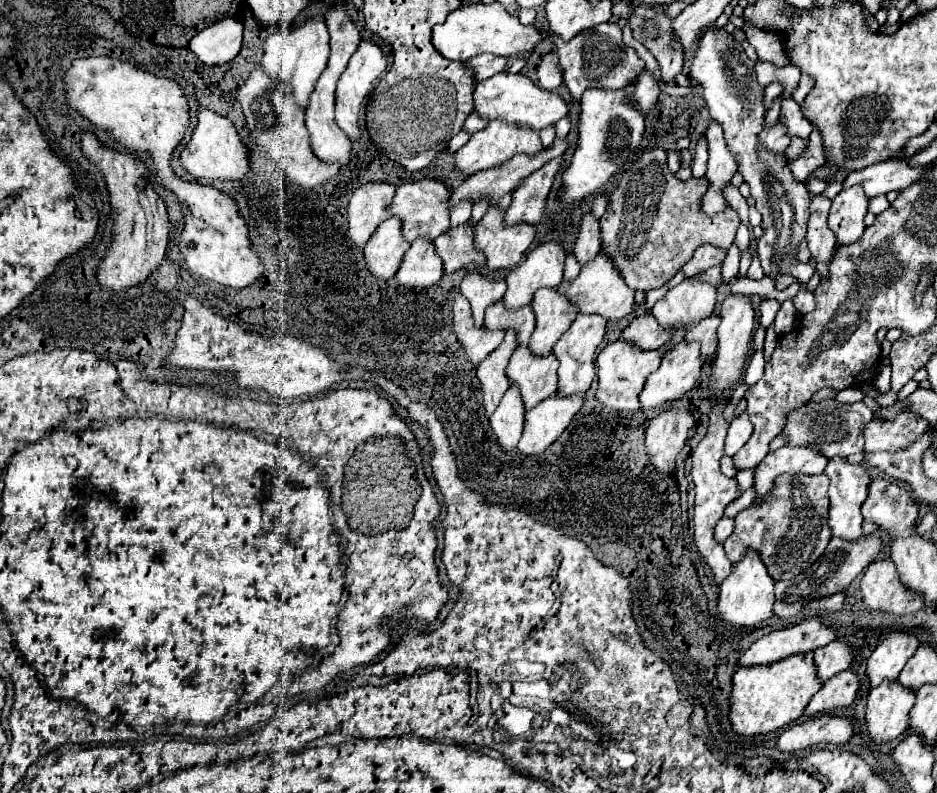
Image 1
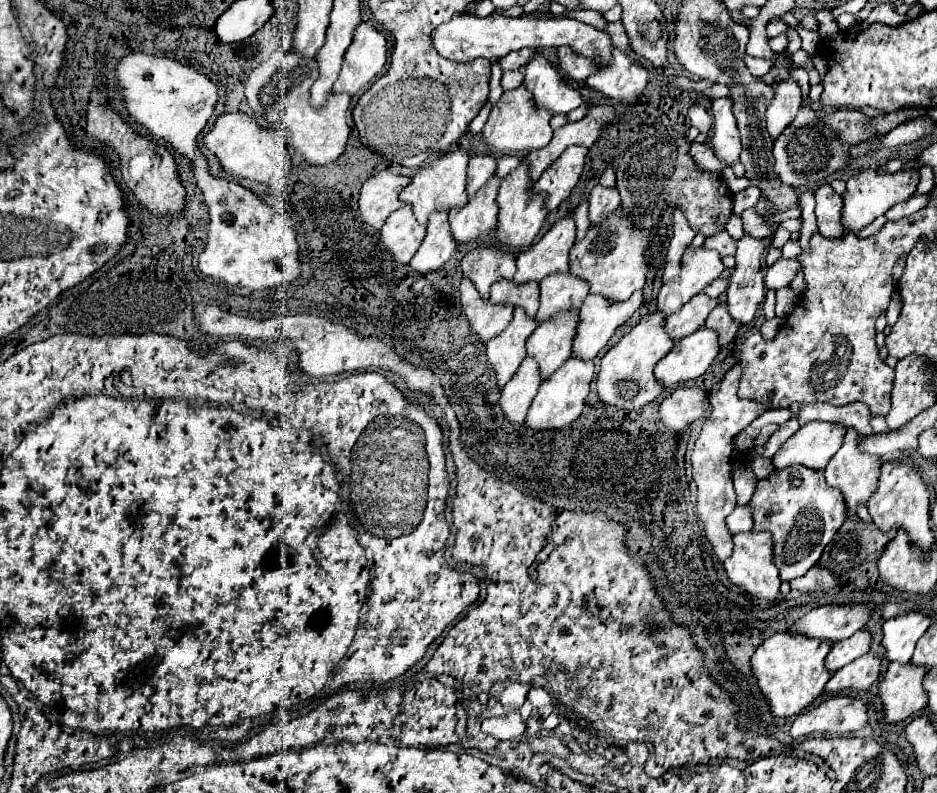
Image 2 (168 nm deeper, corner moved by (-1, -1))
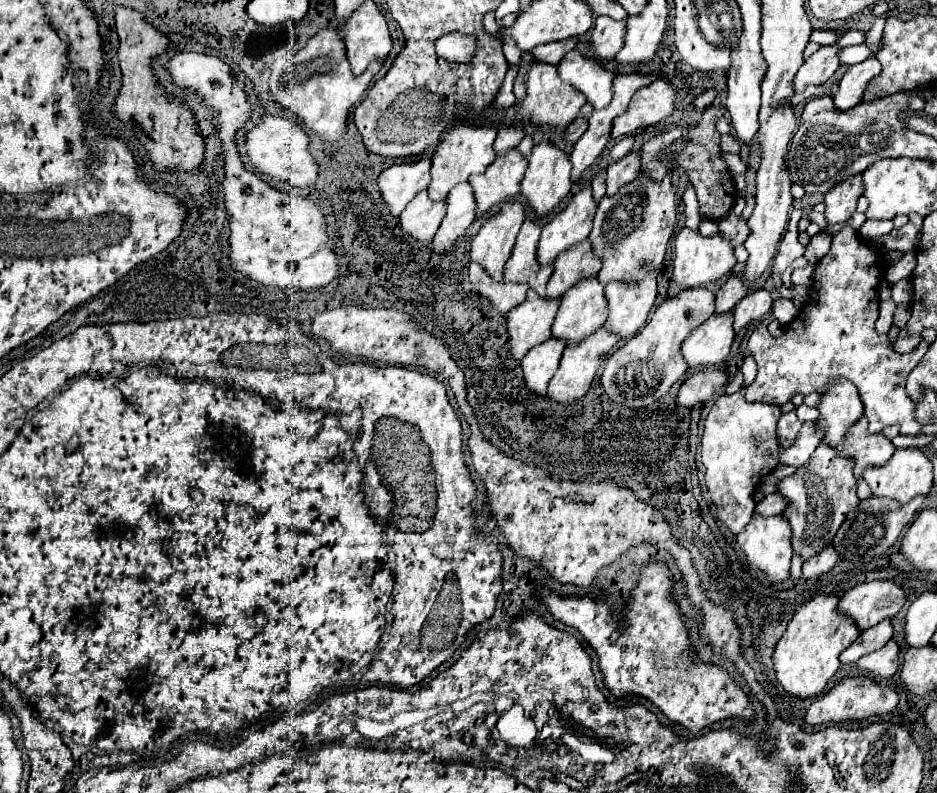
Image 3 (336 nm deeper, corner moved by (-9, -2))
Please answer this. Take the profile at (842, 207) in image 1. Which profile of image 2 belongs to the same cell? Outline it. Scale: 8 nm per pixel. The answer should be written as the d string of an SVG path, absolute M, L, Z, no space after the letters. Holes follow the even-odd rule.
M867 167L857 171L847 181L847 193L843 195L843 227L849 231L859 231L873 223L877 217L885 215L897 203L903 203L913 197L919 183L917 171L899 171L899 173L883 173L881 167Z

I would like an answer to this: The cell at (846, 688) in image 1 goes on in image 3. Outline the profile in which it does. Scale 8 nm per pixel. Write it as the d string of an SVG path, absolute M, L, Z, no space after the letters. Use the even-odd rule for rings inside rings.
M889 640L881 650L867 654L855 662L855 666L861 672L869 674L875 680L893 676L897 672L897 664L899 664L899 646L895 644L895 640Z

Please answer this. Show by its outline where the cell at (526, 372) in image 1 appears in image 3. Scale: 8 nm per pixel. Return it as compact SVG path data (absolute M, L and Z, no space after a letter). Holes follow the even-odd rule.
M587 278L561 296L551 336L577 346L605 324L605 294L597 278Z

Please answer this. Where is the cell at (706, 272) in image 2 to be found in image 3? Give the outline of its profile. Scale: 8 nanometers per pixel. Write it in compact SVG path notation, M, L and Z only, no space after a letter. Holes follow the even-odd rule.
M683 228L675 238L673 280L679 282L683 288L697 288L697 286L705 286L709 282L715 282L721 276L729 274L733 264L735 264L733 248L719 234L713 238L703 238L703 236L699 236L699 232L695 232L691 228Z

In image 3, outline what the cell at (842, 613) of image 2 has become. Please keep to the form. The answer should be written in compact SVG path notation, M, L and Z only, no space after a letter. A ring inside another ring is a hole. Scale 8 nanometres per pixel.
M875 580L847 590L839 598L839 612L849 616L859 630L869 630L885 618L893 618L905 604L905 592L889 582Z

